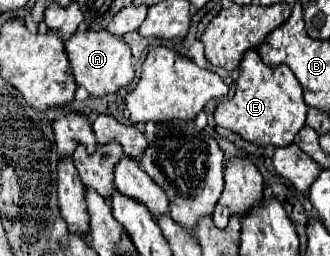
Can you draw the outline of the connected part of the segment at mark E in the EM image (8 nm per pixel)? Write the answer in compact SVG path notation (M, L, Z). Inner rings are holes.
M248 49L238 67L236 93L232 99L218 103L214 121L256 145L284 147L294 141L294 135L306 121L306 103L302 99L302 87L288 65L268 67L262 63L256 49Z

